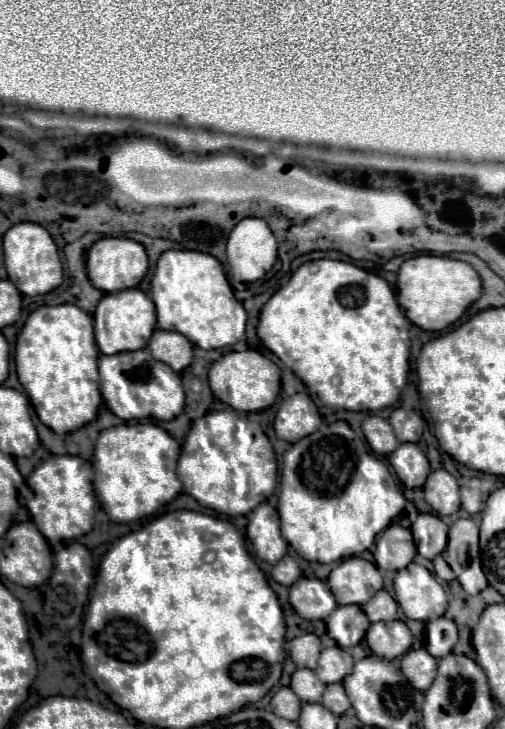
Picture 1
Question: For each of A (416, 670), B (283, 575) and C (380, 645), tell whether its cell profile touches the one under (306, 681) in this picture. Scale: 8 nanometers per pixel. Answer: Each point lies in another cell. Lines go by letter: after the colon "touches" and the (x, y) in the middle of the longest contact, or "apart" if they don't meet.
A: apart
B: apart
C: apart

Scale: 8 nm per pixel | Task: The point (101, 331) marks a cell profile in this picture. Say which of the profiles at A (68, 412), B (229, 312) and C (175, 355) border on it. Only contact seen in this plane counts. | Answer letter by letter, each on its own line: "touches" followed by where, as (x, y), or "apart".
A: touches (93, 334)
B: touches (155, 309)
C: touches (150, 337)

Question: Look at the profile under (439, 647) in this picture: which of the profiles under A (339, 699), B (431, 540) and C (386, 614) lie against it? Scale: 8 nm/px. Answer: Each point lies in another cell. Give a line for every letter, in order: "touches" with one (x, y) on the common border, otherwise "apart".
A: apart
B: apart
C: apart

